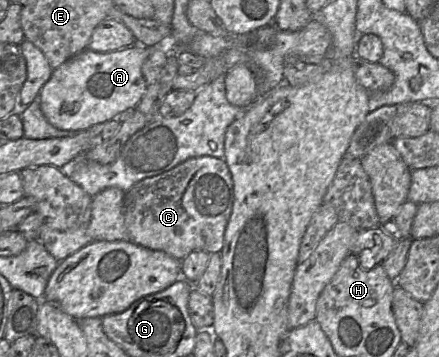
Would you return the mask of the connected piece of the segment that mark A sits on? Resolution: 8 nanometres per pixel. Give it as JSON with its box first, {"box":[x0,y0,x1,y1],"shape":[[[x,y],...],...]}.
{"box":[38,42,160,131],"shape":[[[160,42],[145,48],[129,46],[111,52],[97,52],[87,48],[76,54],[56,68],[41,89],[38,98],[44,117],[58,129],[84,131],[97,124],[106,123],[126,110],[133,110],[147,89],[142,64],[155,50],[160,50]]]}

